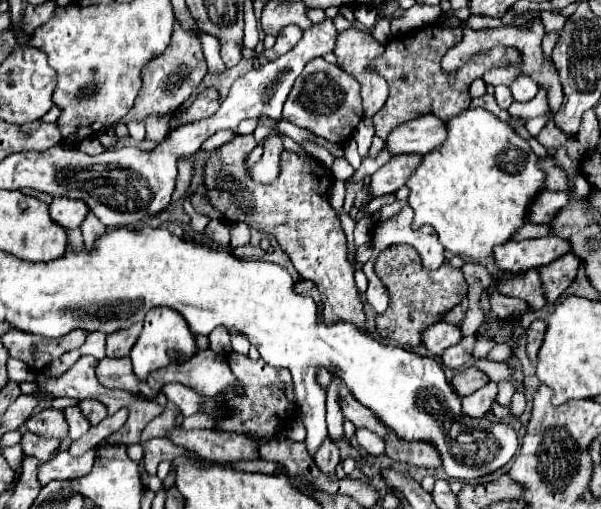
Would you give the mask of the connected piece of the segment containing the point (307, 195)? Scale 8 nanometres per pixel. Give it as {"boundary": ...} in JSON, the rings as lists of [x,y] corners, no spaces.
{"boundary":[[[234,134],[230,142],[216,148],[204,168],[206,200],[220,212],[222,222],[244,222],[250,228],[266,234],[270,232],[276,238],[278,246],[290,256],[298,274],[318,286],[324,304],[322,316],[326,322],[344,320],[364,326],[362,298],[354,286],[354,268],[346,258],[346,236],[340,218],[328,202],[328,192],[334,184],[332,172],[314,158],[284,150],[280,156],[278,178],[270,184],[254,182],[248,176],[246,160],[250,152],[262,144],[264,140],[256,142],[254,134]]]}

